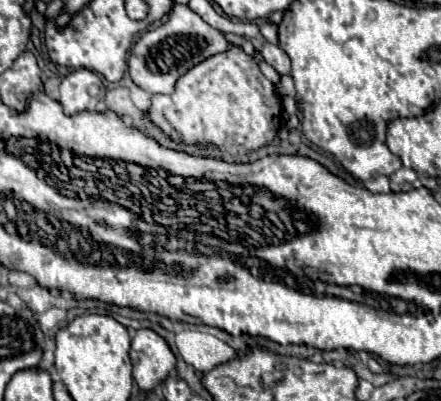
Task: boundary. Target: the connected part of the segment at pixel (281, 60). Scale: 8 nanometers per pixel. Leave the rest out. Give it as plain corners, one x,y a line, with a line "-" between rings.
265,42
261,54
263,54
265,62
269,62
281,76
291,74
291,58
287,58
287,52
283,52
279,46

